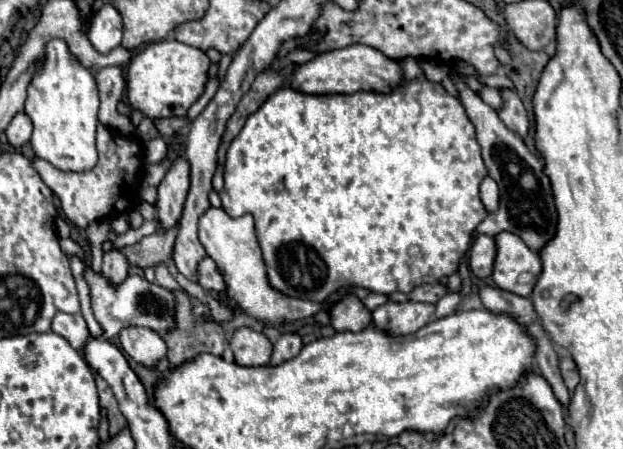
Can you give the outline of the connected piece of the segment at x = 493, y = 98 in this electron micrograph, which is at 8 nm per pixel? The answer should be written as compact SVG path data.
M483 86L483 90L481 90L481 100L485 102L485 104L491 104L493 106L493 110L501 110L503 108L503 96L501 96L501 92L499 90L495 90L495 88L487 88L487 86Z

